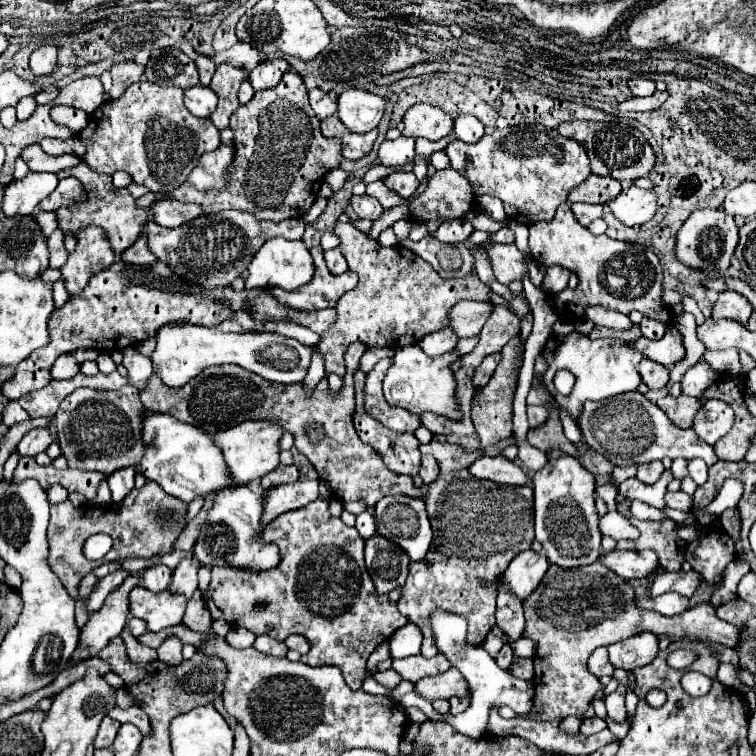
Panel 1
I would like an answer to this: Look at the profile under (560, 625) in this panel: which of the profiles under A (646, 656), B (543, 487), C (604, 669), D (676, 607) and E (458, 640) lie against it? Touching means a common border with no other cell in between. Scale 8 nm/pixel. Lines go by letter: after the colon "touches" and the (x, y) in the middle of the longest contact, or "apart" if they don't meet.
A: touches (635, 634)
B: touches (574, 566)
C: touches (588, 660)
D: touches (656, 610)
E: touches (531, 699)

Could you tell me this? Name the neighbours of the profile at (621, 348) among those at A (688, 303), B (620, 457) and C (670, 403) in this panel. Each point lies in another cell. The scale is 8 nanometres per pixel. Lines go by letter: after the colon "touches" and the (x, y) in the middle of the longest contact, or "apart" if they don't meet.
A: apart
B: touches (602, 400)
C: apart

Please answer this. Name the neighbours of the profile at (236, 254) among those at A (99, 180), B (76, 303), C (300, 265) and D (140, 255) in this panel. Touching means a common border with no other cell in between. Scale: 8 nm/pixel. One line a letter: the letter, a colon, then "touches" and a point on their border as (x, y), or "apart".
A: touches (142, 226)
B: touches (186, 280)
C: touches (265, 242)
D: touches (149, 247)

